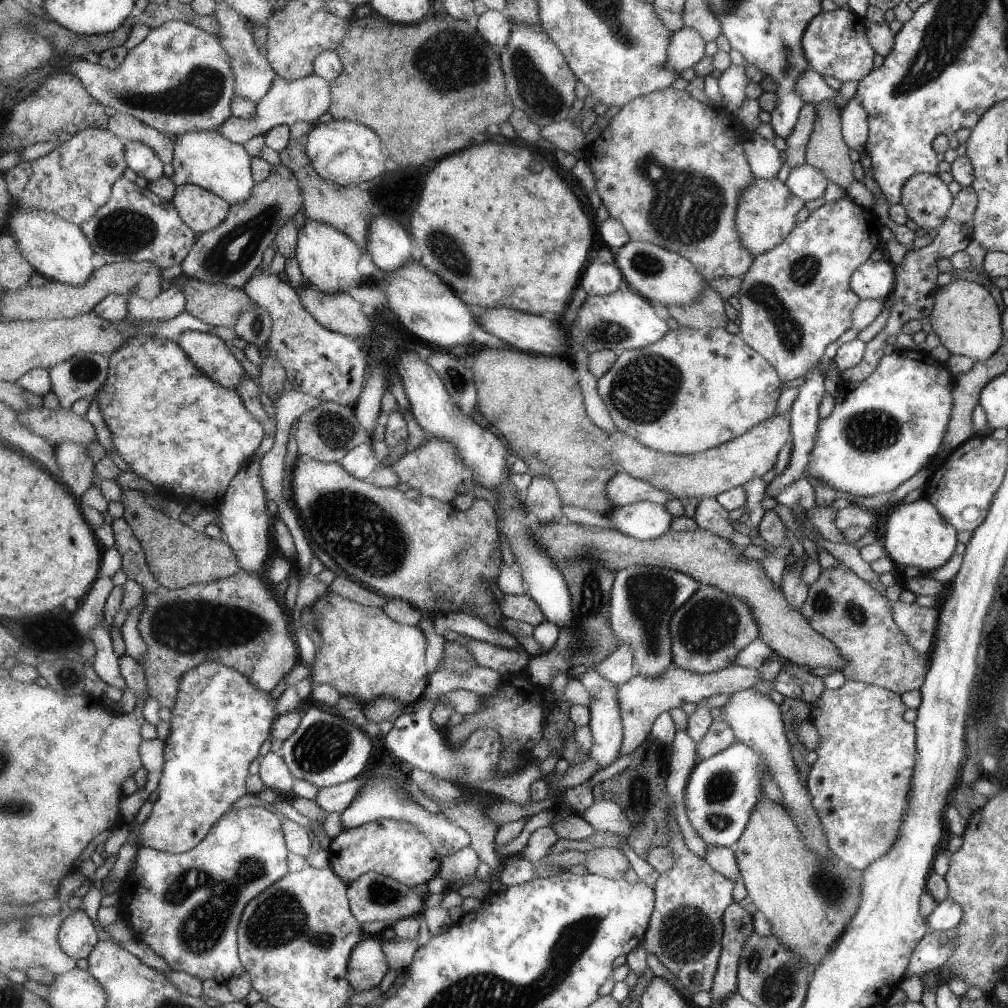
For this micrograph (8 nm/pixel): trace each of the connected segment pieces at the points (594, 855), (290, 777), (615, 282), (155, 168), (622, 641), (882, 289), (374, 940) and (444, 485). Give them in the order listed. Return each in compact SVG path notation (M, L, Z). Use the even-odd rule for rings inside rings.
M603 847L587 854L587 860L583 865L594 875L617 880L625 878L627 870L631 868L631 862L627 860L621 849Z
M271 751L260 762L259 776L265 786L287 794L292 791L297 779L281 753Z
M594 260L582 274L580 282L589 295L611 295L626 288L625 277L616 263Z
M128 141L126 144L126 159L128 168L148 182L160 179L163 176L164 161L143 141Z
M633 565L616 574L610 623L618 636L619 645L626 645L633 654L635 674L656 678L673 664L670 622L701 585L688 574L663 567Z
M867 259L861 266L851 273L849 288L861 299L885 298L892 292L893 282L896 282L896 274L893 274L891 262L871 262Z
M380 935L365 938L353 949L348 962L348 979L356 992L371 990L387 976L388 963Z
M435 435L418 446L418 449L407 453L391 468L395 469L400 481L408 484L409 488L416 488L420 491L419 494L438 498L450 505L459 496L459 487L464 484L467 472L465 461L462 461L458 448L451 441Z

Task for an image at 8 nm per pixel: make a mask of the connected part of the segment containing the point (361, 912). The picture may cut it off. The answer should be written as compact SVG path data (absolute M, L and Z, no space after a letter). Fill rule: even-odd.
M371 871L360 876L355 882L348 885L348 897L352 911L361 924L365 922L385 922L386 927L392 927L396 922L407 917L415 917L426 909L426 896L415 894L411 888L402 882Z

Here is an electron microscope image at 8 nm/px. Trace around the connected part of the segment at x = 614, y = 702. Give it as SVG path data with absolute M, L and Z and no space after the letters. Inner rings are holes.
M588 669L581 674L579 680L591 693L591 696L595 698L590 704L592 719L589 726L593 732L593 744L589 756L600 762L601 772L603 768L615 762L615 758L619 756L621 744L623 744L623 720L621 720L621 705L618 695L620 688L607 678L603 678L597 670L592 669Z

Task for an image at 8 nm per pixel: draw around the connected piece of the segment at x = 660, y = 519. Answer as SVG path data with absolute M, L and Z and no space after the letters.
M641 501L623 505L610 510L605 519L623 534L639 540L649 540L661 536L671 528L673 515L660 505L651 501Z

